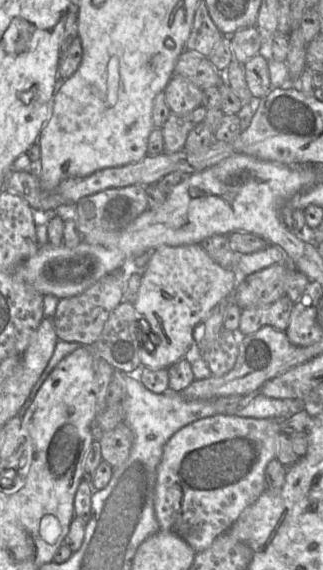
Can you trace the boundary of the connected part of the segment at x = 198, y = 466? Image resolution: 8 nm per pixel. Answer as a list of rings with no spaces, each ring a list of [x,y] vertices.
[[[215,414],[194,421],[179,429],[164,446],[162,458],[157,467],[154,510],[160,530],[170,532],[182,538],[193,548],[196,553],[204,551],[210,547],[217,537],[224,532],[227,532],[241,516],[241,514],[266,490],[265,471],[268,463],[276,458],[277,441],[279,435],[281,434],[280,422],[281,420],[277,418],[256,419],[240,417],[238,415]]]

